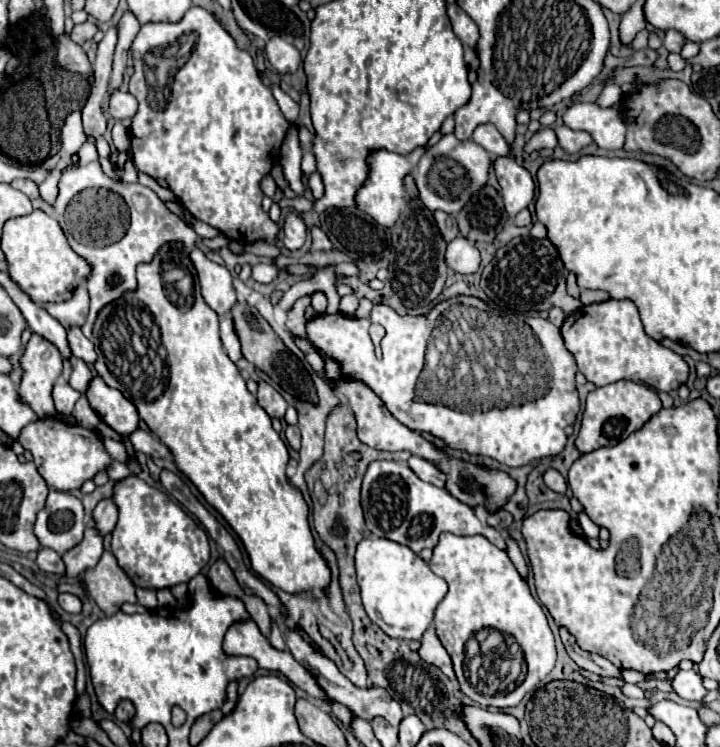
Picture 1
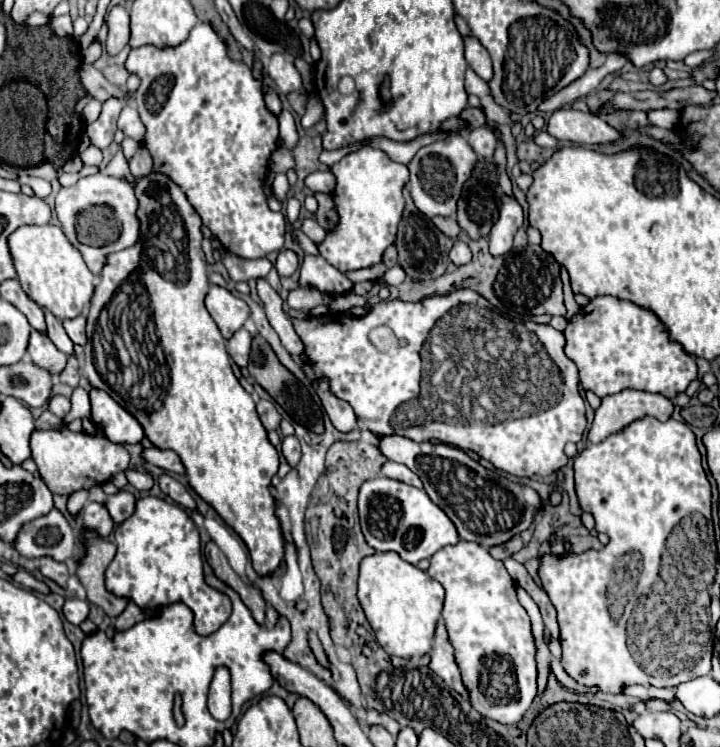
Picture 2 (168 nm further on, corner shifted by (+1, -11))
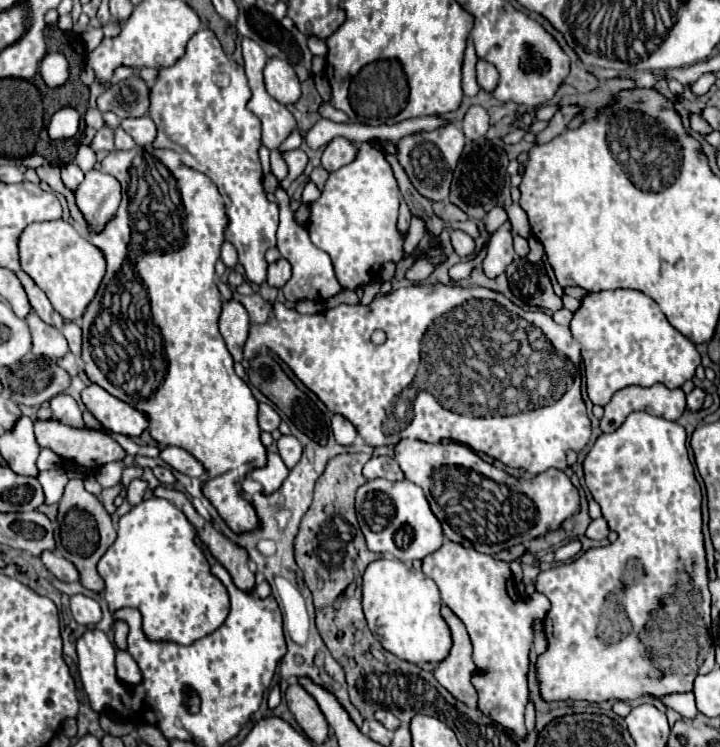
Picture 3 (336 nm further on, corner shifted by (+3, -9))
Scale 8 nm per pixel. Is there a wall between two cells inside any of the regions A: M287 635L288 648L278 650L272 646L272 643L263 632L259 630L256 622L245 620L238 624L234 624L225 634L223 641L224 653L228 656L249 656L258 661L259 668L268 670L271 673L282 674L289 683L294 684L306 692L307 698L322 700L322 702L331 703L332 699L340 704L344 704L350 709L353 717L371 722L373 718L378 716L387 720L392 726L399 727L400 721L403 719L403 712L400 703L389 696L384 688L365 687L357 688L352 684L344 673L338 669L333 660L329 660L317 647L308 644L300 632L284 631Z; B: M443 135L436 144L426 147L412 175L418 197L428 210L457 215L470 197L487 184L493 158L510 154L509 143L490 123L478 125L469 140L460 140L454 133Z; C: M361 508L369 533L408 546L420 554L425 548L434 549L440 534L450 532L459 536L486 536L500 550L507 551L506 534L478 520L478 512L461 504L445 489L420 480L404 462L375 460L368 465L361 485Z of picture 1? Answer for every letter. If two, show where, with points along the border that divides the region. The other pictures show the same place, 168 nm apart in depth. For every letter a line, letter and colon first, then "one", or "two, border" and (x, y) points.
A: two, border (288, 648), (288, 651), (316, 678), (317, 683), (331, 699)
B: two, border (470, 139), (483, 147), (492, 158)
C: one

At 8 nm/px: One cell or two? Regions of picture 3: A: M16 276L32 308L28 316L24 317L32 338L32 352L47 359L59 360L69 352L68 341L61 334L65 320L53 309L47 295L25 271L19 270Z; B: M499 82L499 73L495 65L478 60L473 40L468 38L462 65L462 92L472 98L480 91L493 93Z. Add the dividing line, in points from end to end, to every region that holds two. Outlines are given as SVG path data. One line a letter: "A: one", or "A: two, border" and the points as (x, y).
A: two, border (32, 311), (46, 323), (60, 330)
B: two, border (478, 60), (475, 64), (475, 78), (479, 88)

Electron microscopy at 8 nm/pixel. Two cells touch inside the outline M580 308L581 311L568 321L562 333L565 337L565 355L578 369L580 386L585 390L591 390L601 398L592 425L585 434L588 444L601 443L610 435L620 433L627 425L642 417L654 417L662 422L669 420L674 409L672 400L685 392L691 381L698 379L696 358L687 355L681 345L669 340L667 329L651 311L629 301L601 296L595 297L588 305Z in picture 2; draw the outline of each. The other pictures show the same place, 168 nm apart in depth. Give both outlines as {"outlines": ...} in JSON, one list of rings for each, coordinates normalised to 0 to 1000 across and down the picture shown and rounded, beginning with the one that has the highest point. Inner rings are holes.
{"outlines":[[[[849,396],[826,398],[817,408],[806,412],[807,416],[789,430],[781,446],[785,451],[785,475],[799,486],[806,517],[813,522],[821,522],[836,533],[842,529],[861,526],[867,521],[882,521],[883,523],[914,526],[926,534],[936,535],[944,526],[953,523],[960,510],[969,507],[967,479],[954,475],[946,462],[929,455],[926,440],[904,416]]],[[[867,521],[861,526],[842,529],[835,533],[835,541],[825,553],[825,561],[818,576],[813,581],[817,594],[835,593],[847,582],[861,580],[871,569],[890,561],[892,558],[908,558],[915,564],[926,564],[935,553],[936,539],[933,534],[926,534],[914,526],[900,523],[883,523],[882,521]]]]}

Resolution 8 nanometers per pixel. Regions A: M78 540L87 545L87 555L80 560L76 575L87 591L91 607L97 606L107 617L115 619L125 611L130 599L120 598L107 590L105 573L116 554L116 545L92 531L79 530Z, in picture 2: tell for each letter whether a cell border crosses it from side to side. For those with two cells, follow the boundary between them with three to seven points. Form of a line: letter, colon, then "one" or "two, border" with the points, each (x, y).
A: one

